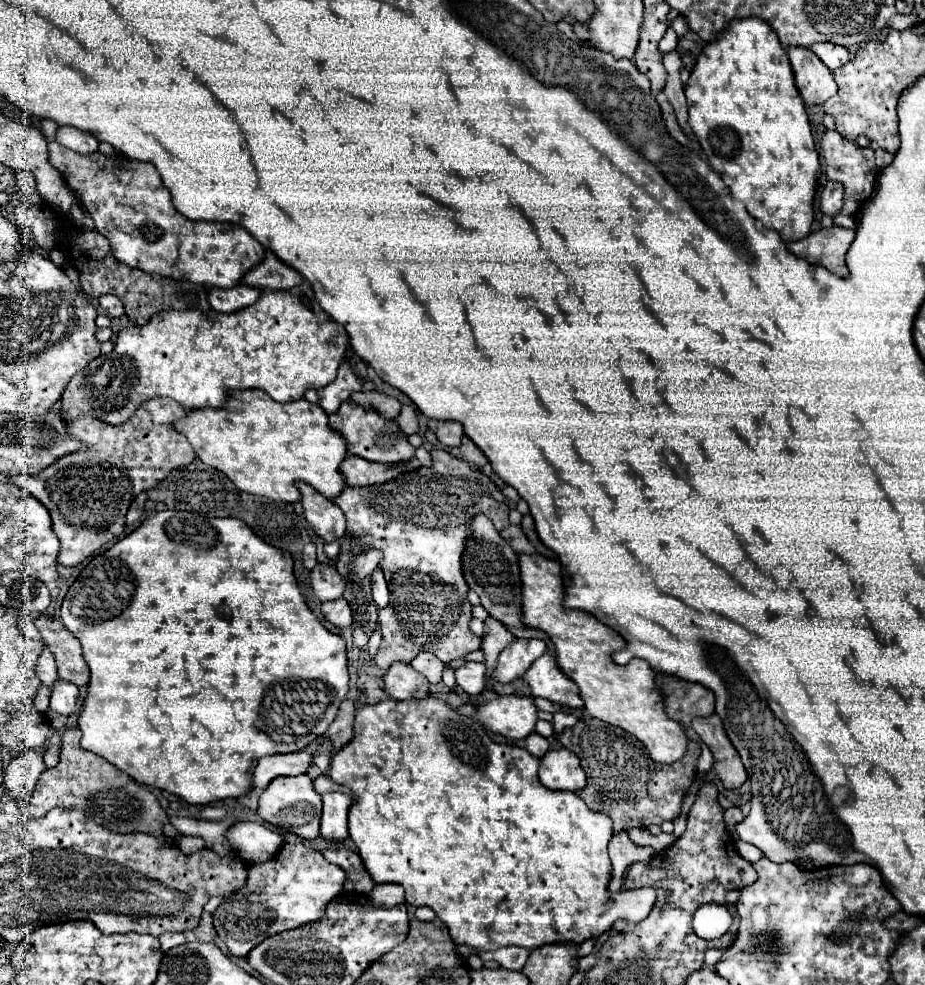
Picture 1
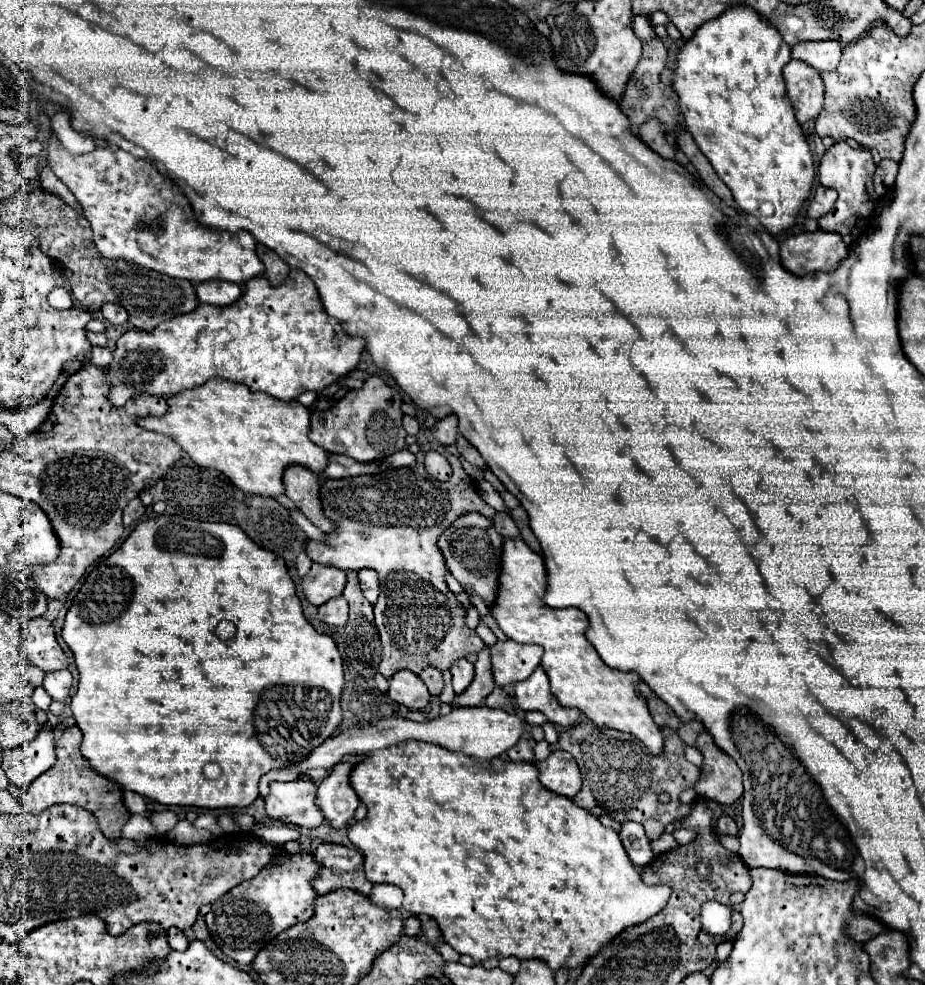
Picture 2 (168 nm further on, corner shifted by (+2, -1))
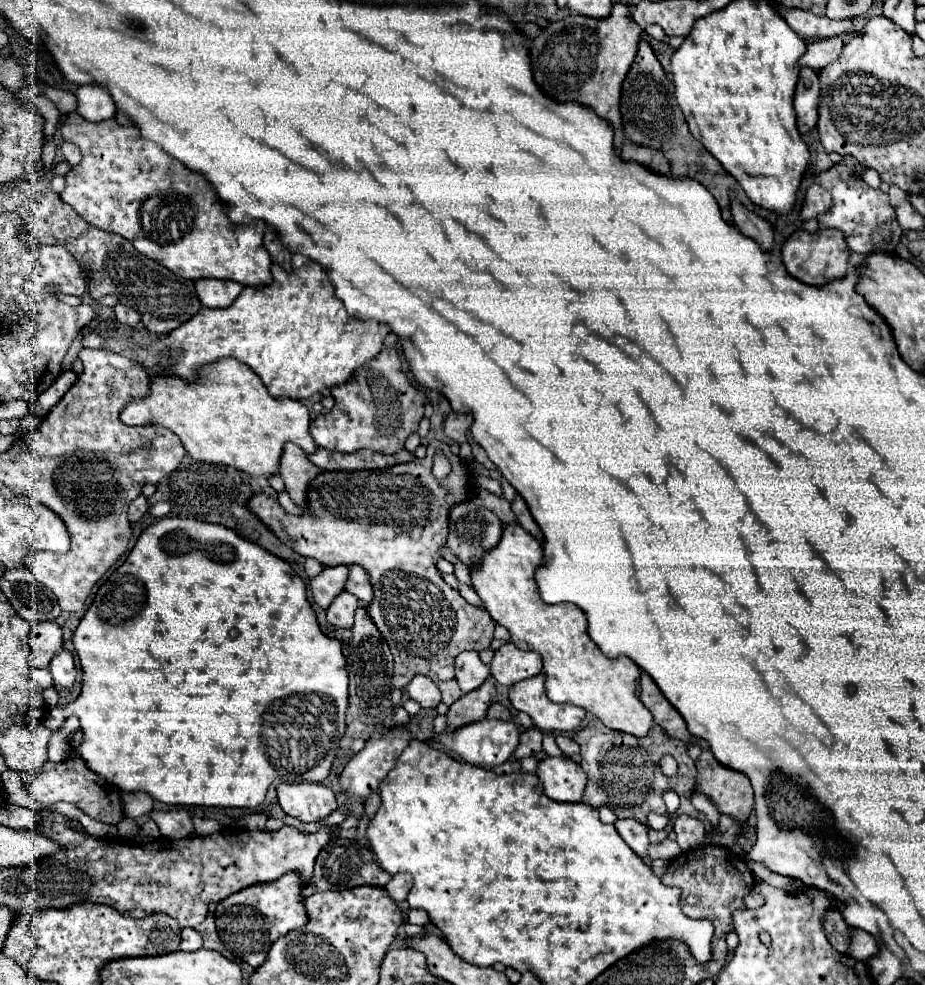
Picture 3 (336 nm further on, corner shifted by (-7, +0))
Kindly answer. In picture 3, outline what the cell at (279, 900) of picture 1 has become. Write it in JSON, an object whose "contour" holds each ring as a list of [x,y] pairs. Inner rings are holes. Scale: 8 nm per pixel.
{"contour":[[[288,872],[274,882],[254,884],[224,898],[214,912],[220,940],[236,958],[248,962],[252,968],[258,968],[266,960],[270,944],[276,938],[288,934],[294,928],[302,928],[308,922],[300,892],[302,892],[300,876]]]}

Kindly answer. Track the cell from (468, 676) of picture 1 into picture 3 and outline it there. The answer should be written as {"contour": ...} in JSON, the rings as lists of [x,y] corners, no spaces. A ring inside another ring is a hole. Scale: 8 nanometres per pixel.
{"contour":[[[462,652],[456,656],[456,680],[464,694],[480,688],[480,684],[484,684],[488,678],[490,668],[480,660],[476,652]]]}

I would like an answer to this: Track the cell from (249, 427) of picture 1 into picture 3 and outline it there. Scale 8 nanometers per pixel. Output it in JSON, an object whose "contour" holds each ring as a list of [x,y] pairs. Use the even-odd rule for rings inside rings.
{"contour":[[[234,358],[216,360],[198,370],[198,380],[184,380],[178,376],[154,376],[150,378],[150,394],[142,400],[126,404],[120,412],[120,420],[126,426],[158,424],[172,430],[186,448],[188,456],[198,462],[226,464],[244,470],[250,476],[272,476],[278,474],[280,454],[286,442],[298,444],[306,454],[312,454],[318,446],[310,436],[310,412],[308,408],[292,398],[274,398],[268,394],[262,380],[242,362]]]}

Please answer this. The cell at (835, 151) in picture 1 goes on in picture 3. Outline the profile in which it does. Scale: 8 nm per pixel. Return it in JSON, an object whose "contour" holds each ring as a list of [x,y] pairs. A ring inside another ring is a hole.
{"contour":[[[844,158],[842,164],[832,166],[830,170],[818,174],[816,184],[820,184],[822,188],[826,188],[832,194],[832,208],[818,216],[818,224],[820,224],[820,228],[840,230],[852,252],[860,252],[860,254],[894,252],[900,242],[900,236],[902,236],[902,228],[896,220],[894,208],[890,206],[888,196],[882,190],[870,188],[854,174],[858,170],[864,170],[864,168],[860,164],[856,164],[856,160]]]}

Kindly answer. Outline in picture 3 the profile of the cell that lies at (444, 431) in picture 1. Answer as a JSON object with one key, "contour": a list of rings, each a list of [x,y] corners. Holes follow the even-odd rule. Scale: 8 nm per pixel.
{"contour":[[[450,412],[446,416],[446,422],[444,422],[444,432],[448,438],[452,438],[454,442],[462,444],[466,442],[466,432],[472,424],[472,416],[470,414],[458,414],[458,412]]]}

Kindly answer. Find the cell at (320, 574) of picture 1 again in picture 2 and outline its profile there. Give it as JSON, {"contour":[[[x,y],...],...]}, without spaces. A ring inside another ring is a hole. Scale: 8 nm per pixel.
{"contour":[[[313,563],[311,571],[303,579],[303,593],[313,605],[323,605],[325,601],[339,597],[345,589],[345,571]]]}

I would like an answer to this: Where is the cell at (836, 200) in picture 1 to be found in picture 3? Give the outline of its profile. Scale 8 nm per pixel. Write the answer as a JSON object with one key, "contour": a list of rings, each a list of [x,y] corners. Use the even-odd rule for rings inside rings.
{"contour":[[[812,184],[806,190],[806,196],[804,196],[804,202],[802,202],[802,210],[800,210],[800,218],[802,220],[816,218],[816,216],[828,212],[830,206],[832,206],[830,192],[828,190],[824,192],[824,188],[820,188],[818,184]]]}

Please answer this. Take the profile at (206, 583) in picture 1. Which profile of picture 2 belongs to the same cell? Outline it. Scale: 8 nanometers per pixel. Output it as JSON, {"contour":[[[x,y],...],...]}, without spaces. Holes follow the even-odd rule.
{"contour":[[[157,515],[139,523],[123,541],[123,545],[107,559],[103,559],[97,567],[93,567],[93,571],[87,575],[83,587],[71,601],[61,635],[73,651],[81,675],[79,689],[71,699],[73,717],[77,721],[77,727],[83,731],[81,755],[89,759],[93,769],[97,769],[107,779],[117,781],[123,789],[151,797],[163,805],[193,805],[203,809],[247,807],[259,797],[257,785],[261,775],[275,767],[305,759],[317,745],[333,735],[337,725],[341,723],[339,701],[345,673],[337,643],[331,635],[317,633],[315,627],[305,619],[285,561],[275,553],[257,547],[239,527],[229,523],[203,523],[179,515]],[[223,619],[235,623],[237,635],[233,639],[223,641],[215,635],[215,627]],[[209,761],[221,765],[223,773],[219,779],[209,781],[203,777],[203,765]]]}

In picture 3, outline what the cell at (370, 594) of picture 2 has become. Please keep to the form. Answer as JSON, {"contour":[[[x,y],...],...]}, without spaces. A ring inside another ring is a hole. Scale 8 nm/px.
{"contour":[[[350,566],[350,574],[348,574],[344,590],[350,592],[350,594],[354,594],[354,596],[358,596],[362,602],[370,602],[374,598],[368,574],[360,566]]]}

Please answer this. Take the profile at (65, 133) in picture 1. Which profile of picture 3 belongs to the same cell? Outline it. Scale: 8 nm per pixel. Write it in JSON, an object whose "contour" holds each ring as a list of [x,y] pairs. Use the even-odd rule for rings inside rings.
{"contour":[[[86,84],[76,90],[78,114],[88,122],[102,122],[116,114],[114,100],[104,86]]]}

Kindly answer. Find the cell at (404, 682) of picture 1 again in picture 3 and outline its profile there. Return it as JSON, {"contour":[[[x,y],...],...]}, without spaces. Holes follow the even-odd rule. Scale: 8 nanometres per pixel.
{"contour":[[[414,676],[412,682],[406,686],[406,692],[410,694],[412,700],[416,700],[424,710],[436,708],[440,704],[440,690],[438,686],[428,680],[426,676]]]}

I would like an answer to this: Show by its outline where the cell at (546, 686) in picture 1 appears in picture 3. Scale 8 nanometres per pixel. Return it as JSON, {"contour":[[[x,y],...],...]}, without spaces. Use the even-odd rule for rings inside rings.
{"contour":[[[538,674],[534,678],[522,680],[510,688],[508,694],[512,706],[516,710],[526,712],[534,726],[542,732],[570,732],[580,726],[586,712],[578,706],[570,704],[556,704],[548,700],[544,692],[544,674]]]}

